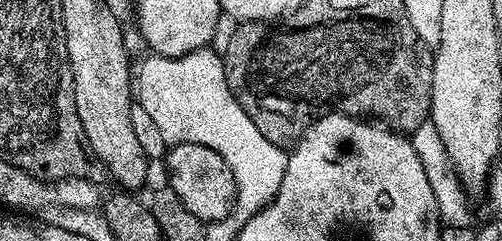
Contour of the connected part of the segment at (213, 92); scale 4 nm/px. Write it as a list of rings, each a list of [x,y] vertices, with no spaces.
[[[211,49],[186,53],[182,57],[149,54],[134,75],[134,95],[150,113],[158,133],[168,144],[193,143],[214,149],[230,165],[236,182],[237,212],[251,213],[265,207],[276,196],[284,180],[288,155],[279,143],[271,143],[238,105],[226,81],[224,60]]]

